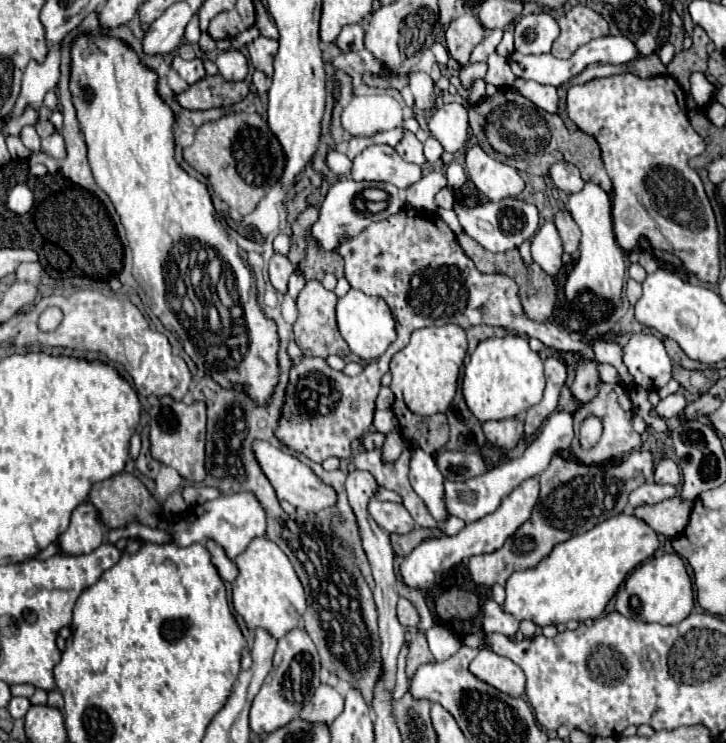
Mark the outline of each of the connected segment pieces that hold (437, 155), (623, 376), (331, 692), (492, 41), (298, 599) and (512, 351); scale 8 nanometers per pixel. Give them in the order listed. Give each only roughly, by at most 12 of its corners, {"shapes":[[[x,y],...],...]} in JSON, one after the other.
{"shapes":[[[435,137],[425,141],[427,161],[437,163],[443,155],[443,145]],[[593,343],[593,361],[613,365],[619,381],[633,385],[621,361],[621,345]],[[321,685],[299,717],[309,725],[329,725],[343,697]],[[493,29],[473,49],[471,63],[487,61],[501,43],[503,29]],[[257,537],[235,559],[231,601],[249,631],[301,625],[303,585]],[[525,337],[479,343],[463,397],[481,421],[543,399],[543,361]]]}

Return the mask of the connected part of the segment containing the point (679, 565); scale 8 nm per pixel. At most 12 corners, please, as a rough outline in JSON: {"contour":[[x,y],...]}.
{"contour":[[677,553],[641,563],[617,591],[627,619],[675,625],[693,609]]}

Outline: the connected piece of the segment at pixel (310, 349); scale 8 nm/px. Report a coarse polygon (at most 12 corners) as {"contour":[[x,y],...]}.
{"contour":[[307,281],[297,297],[295,343],[307,357],[349,355],[335,293]]}

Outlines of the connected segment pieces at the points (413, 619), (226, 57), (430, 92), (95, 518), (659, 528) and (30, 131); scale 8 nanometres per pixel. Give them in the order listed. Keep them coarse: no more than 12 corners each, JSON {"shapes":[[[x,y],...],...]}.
{"shapes":[[[401,597],[397,617],[403,627],[419,627],[419,613]],[[237,49],[219,53],[215,65],[227,81],[243,81],[249,71]],[[413,71],[409,87],[415,107],[431,111],[435,107],[433,79]],[[91,501],[81,503],[59,537],[67,555],[103,543],[103,523]],[[679,495],[643,505],[635,515],[655,533],[679,535],[693,501]],[[23,127],[21,141],[33,153],[41,153],[35,127]]]}

